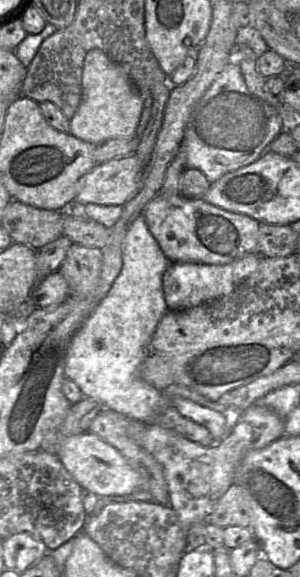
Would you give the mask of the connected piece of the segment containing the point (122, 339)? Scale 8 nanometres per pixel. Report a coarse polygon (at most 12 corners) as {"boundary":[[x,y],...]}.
{"boundary":[[140,214],[73,337],[65,377],[131,419],[168,405],[141,377],[170,261]]}

